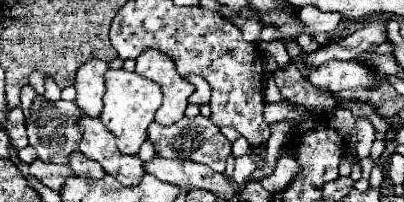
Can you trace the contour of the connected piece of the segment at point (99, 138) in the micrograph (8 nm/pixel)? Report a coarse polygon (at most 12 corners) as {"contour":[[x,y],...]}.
{"contour":[[89,115],[83,131],[79,151],[123,185],[137,185],[143,163],[123,155],[115,135]]}

